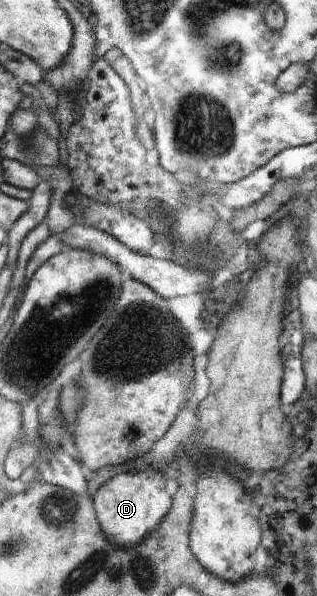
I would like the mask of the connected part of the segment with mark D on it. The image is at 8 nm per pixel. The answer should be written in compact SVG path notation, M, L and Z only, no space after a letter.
M153 467L141 472L125 471L103 483L95 493L96 511L107 537L113 536L121 548L127 549L143 542L160 526L169 508L172 508L171 496L163 486L163 476L157 474Z

